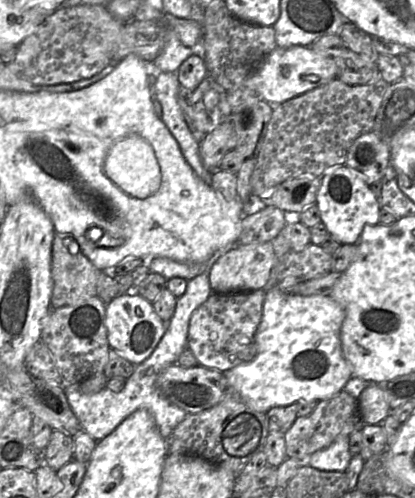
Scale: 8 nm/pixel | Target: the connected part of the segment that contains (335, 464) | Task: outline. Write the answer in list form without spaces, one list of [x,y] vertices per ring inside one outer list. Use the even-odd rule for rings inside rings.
[[[338,436],[328,447],[311,454],[308,466],[323,471],[345,472],[351,457],[349,436]]]

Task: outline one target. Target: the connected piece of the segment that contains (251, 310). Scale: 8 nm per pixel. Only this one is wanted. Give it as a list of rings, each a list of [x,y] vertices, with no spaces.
[[[265,289],[238,293],[215,293],[191,316],[188,348],[202,367],[227,372],[254,356],[255,335],[261,321]]]

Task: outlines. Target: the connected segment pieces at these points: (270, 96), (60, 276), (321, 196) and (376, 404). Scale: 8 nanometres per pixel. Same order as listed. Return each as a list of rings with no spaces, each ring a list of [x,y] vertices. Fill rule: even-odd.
[[[294,45],[288,48],[278,47],[265,57],[248,76],[248,85],[271,105],[287,100],[318,88],[337,76],[337,65],[332,57],[315,52],[310,46]]]
[[[55,234],[52,243],[51,274],[53,279],[53,291],[51,296],[51,308],[56,309],[66,305],[75,305],[81,301],[97,296],[97,283],[101,270],[80,250],[74,237]]]
[[[347,165],[337,166],[321,177],[316,204],[321,221],[330,235],[343,244],[358,243],[365,225],[380,224],[379,199],[371,191],[361,172]]]
[[[370,385],[365,388],[358,398],[358,406],[363,424],[382,425],[391,411],[387,395],[381,385]]]

